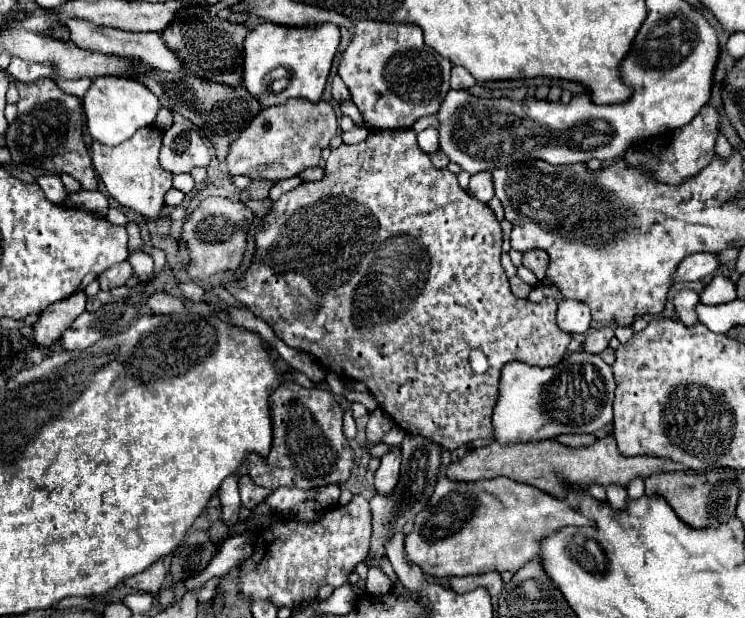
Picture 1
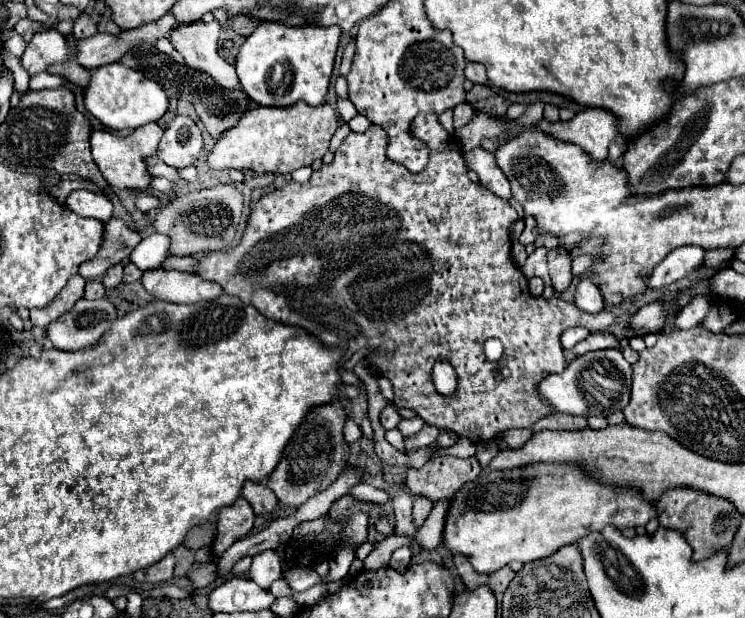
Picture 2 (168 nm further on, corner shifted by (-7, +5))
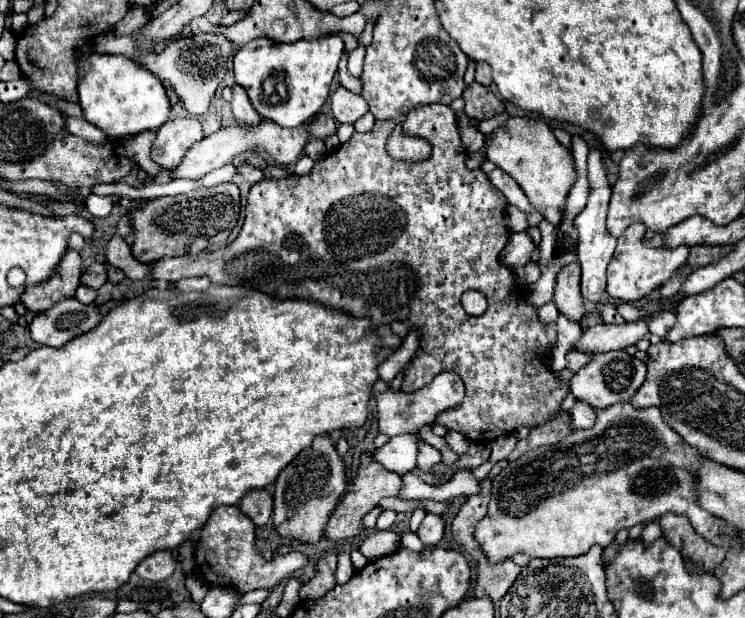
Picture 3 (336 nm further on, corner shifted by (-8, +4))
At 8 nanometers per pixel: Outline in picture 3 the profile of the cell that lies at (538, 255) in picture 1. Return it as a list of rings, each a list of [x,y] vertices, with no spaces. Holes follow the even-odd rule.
[[[568,264],[560,274],[554,290],[554,304],[560,314],[572,322],[582,322],[588,314],[584,310],[584,298],[580,294],[580,264]]]

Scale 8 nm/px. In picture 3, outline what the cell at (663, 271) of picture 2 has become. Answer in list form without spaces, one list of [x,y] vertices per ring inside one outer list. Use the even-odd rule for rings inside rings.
[[[638,220],[632,222],[626,232],[618,238],[616,252],[608,264],[608,286],[606,292],[612,300],[618,302],[636,302],[648,294],[654,292],[654,288],[662,282],[666,282],[678,268],[686,264],[688,246],[676,246],[676,248],[650,248],[640,240],[640,232],[646,232],[646,226]]]

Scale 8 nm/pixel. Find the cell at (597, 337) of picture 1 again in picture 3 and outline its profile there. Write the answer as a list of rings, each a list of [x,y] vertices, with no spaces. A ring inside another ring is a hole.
[[[568,352],[566,354],[566,362],[568,362],[568,370],[572,370],[572,372],[576,372],[576,370],[580,370],[582,366],[586,366],[588,362],[590,362],[590,354],[584,354],[584,352]]]

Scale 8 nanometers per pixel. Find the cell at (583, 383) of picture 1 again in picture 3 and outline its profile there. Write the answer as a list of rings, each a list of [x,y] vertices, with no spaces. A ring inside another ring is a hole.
[[[616,350],[616,352],[592,356],[588,366],[580,368],[574,374],[574,378],[570,380],[570,392],[578,400],[584,400],[584,402],[592,404],[594,408],[602,410],[602,408],[608,408],[616,402],[632,400],[632,396],[644,384],[644,380],[646,380],[646,364],[642,360],[638,360],[636,356],[626,354],[624,350]]]

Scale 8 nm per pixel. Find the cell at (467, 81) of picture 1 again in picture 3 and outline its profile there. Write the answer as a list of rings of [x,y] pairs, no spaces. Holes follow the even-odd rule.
[[[486,62],[476,64],[476,82],[480,82],[482,86],[492,84],[492,70],[490,70],[490,66]]]

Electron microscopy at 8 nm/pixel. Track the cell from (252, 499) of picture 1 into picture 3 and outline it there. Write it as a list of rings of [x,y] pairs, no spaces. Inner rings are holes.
[[[252,490],[242,498],[240,510],[252,518],[256,526],[264,526],[272,516],[272,496],[266,490]]]

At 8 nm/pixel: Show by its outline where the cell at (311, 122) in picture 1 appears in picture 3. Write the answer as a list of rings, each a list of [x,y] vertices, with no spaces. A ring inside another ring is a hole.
[[[320,114],[312,124],[302,124],[298,128],[282,128],[272,120],[262,120],[258,126],[248,126],[248,128],[240,128],[240,126],[230,126],[230,128],[220,128],[218,132],[202,138],[200,142],[196,142],[184,156],[184,160],[174,168],[172,178],[186,178],[186,180],[200,180],[202,176],[206,176],[208,172],[230,164],[234,156],[242,154],[242,152],[256,152],[256,150],[264,150],[266,154],[270,154],[278,164],[288,166],[294,164],[304,148],[304,144],[312,138],[326,138],[330,134],[336,132],[336,122],[332,116],[324,116]]]

